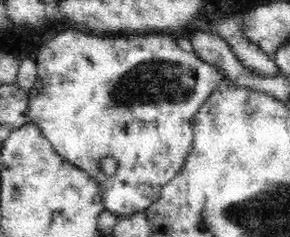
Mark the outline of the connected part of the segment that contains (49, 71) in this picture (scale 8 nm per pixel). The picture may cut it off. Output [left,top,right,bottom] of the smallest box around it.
[28,30,224,216]

